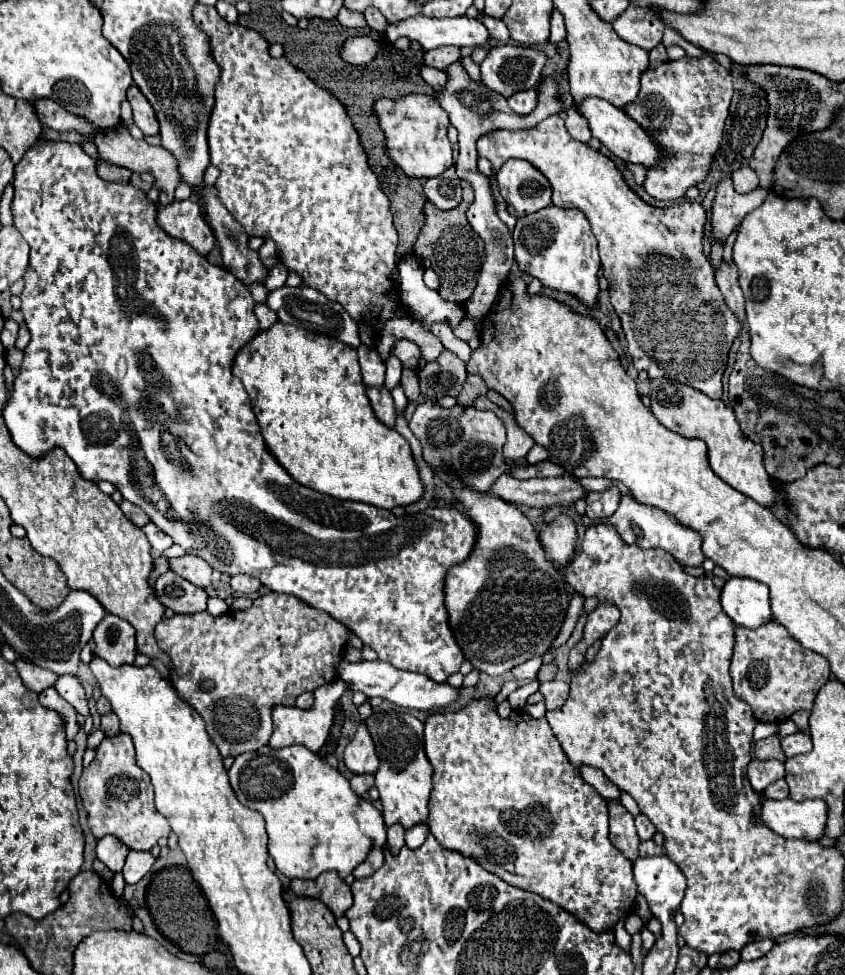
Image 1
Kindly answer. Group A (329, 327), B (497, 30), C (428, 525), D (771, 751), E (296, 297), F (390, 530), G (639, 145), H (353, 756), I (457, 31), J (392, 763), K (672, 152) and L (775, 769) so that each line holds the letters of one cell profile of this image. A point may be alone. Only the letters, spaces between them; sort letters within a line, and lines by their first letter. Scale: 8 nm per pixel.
A E
B
C F
D
G
H
I
J
K
L

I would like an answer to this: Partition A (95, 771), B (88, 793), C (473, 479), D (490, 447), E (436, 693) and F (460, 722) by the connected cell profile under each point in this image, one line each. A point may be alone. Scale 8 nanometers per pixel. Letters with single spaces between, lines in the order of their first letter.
A B
C D
E
F

